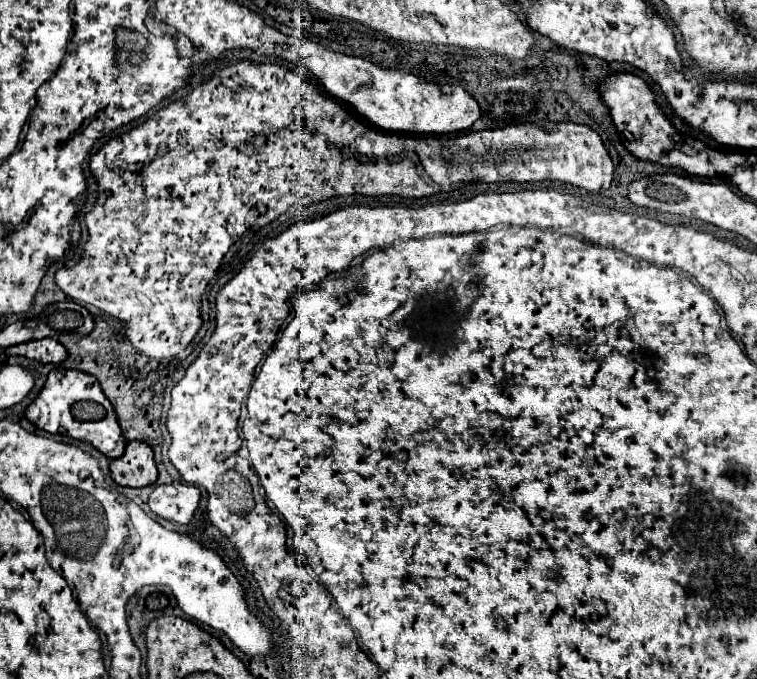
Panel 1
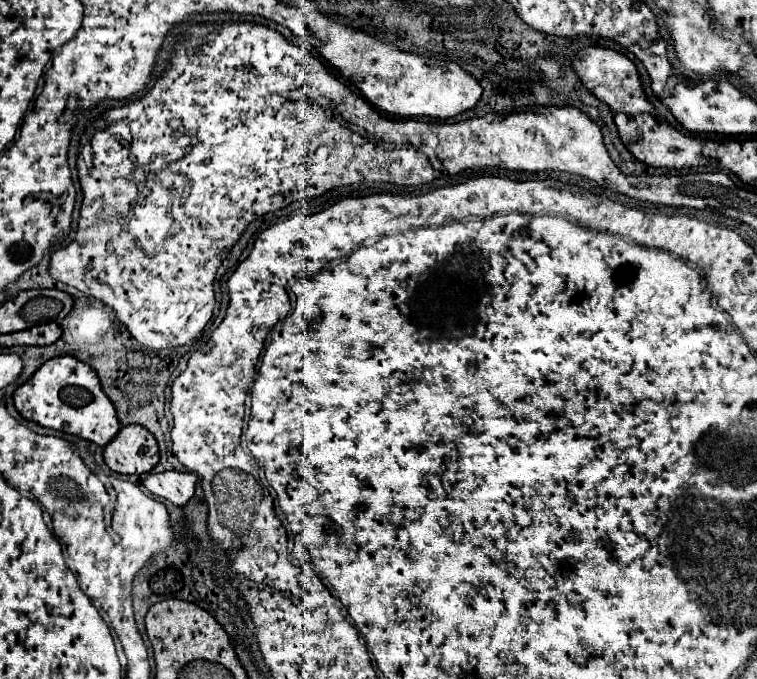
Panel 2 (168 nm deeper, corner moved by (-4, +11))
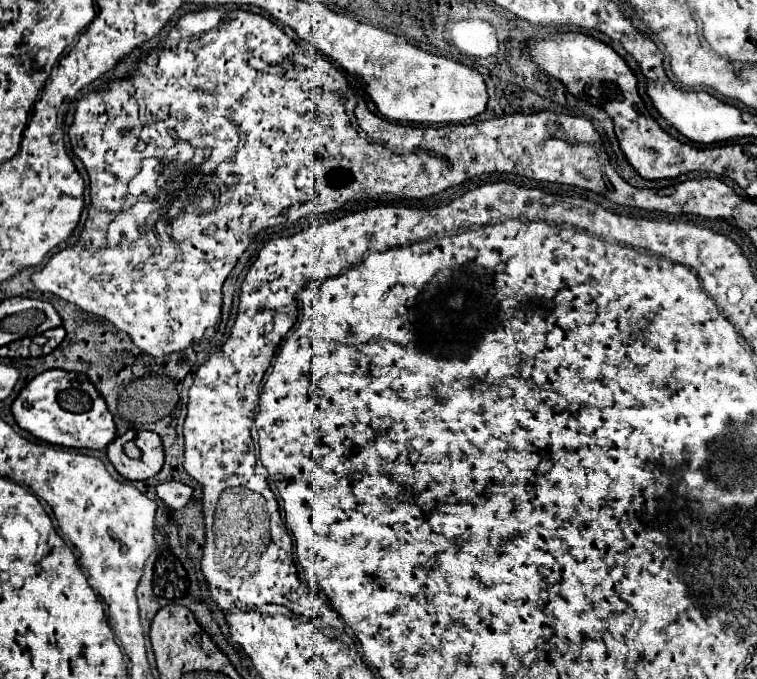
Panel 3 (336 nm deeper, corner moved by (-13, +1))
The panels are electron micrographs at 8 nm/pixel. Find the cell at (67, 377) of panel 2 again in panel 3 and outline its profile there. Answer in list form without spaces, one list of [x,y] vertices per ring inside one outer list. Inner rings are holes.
[[[60,368],[46,370],[30,380],[14,400],[12,414],[22,430],[28,430],[34,438],[56,446],[102,450],[116,438],[112,414],[94,384],[82,374],[64,372]]]

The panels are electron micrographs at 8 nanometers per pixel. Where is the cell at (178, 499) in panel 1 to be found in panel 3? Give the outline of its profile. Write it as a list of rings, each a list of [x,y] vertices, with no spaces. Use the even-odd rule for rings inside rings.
[[[162,482],[156,486],[156,494],[162,502],[166,502],[170,508],[182,508],[192,498],[192,488],[182,482]]]

